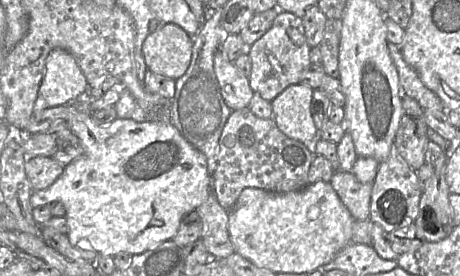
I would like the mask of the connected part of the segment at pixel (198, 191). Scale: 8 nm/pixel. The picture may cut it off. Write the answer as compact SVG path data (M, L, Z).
M89 113L67 120L82 145L82 154L67 165L60 177L48 188L33 191L33 208L61 202L66 210L68 238L72 245L113 257L119 253L143 253L172 239L183 219L196 212L209 195L210 174L205 156L186 141L172 124L136 122L116 118L106 126L96 124Z

